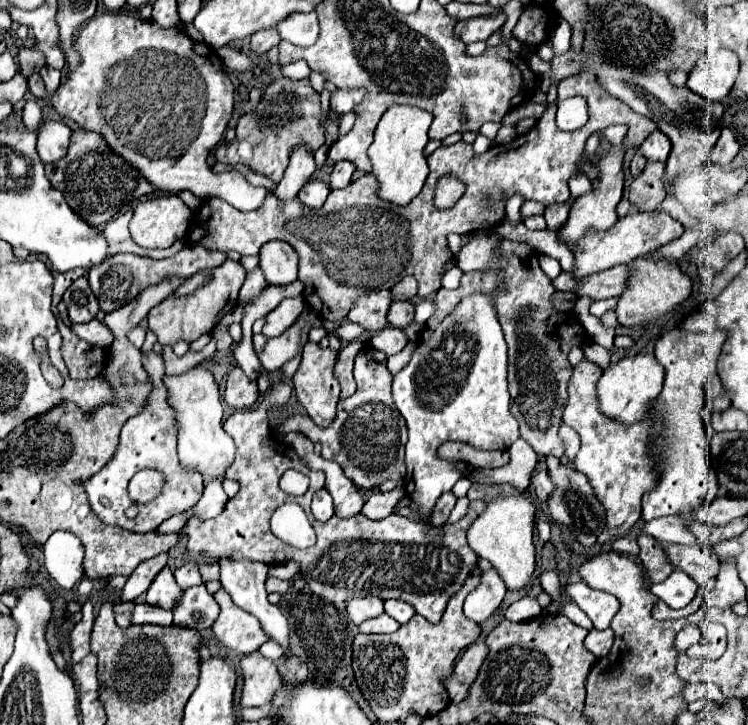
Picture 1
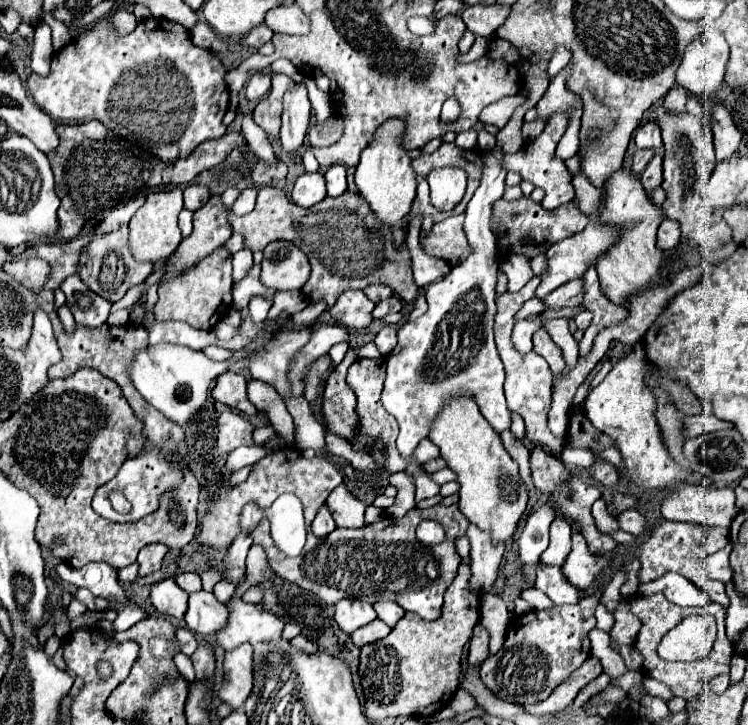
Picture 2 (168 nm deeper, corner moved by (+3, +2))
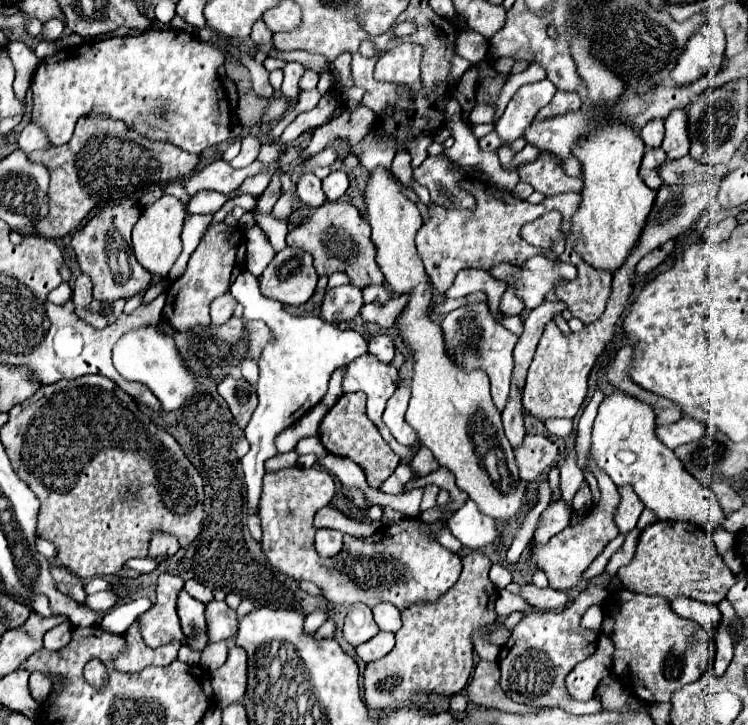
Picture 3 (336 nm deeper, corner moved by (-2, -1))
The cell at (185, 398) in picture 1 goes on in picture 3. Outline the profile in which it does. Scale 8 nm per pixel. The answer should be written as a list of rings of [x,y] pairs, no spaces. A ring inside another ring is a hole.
[[[145,326],[135,328],[133,332],[125,332],[125,336],[121,336],[121,340],[117,340],[117,344],[113,346],[113,364],[125,380],[145,384],[159,398],[163,410],[181,408],[197,392],[195,376],[181,362],[173,338],[161,334],[157,326]]]

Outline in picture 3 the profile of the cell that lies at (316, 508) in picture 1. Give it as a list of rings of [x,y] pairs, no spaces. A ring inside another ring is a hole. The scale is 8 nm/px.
[[[319,530],[315,534],[315,546],[321,558],[333,558],[343,548],[343,534],[337,530]]]

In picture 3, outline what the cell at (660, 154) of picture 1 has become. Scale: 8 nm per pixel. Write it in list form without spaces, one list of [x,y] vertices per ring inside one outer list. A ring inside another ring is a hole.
[[[661,118],[649,120],[649,122],[641,128],[641,138],[645,140],[645,146],[647,146],[647,148],[657,148],[657,146],[661,146],[663,134],[665,134],[665,128],[663,128],[663,120],[661,120]]]

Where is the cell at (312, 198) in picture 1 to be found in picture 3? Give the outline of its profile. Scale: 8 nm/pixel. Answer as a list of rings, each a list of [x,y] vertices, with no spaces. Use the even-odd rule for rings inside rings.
[[[303,174],[299,178],[299,182],[297,182],[297,194],[299,194],[303,204],[313,206],[313,208],[321,206],[327,200],[323,190],[321,190],[321,180],[317,176],[313,176],[313,174]]]

